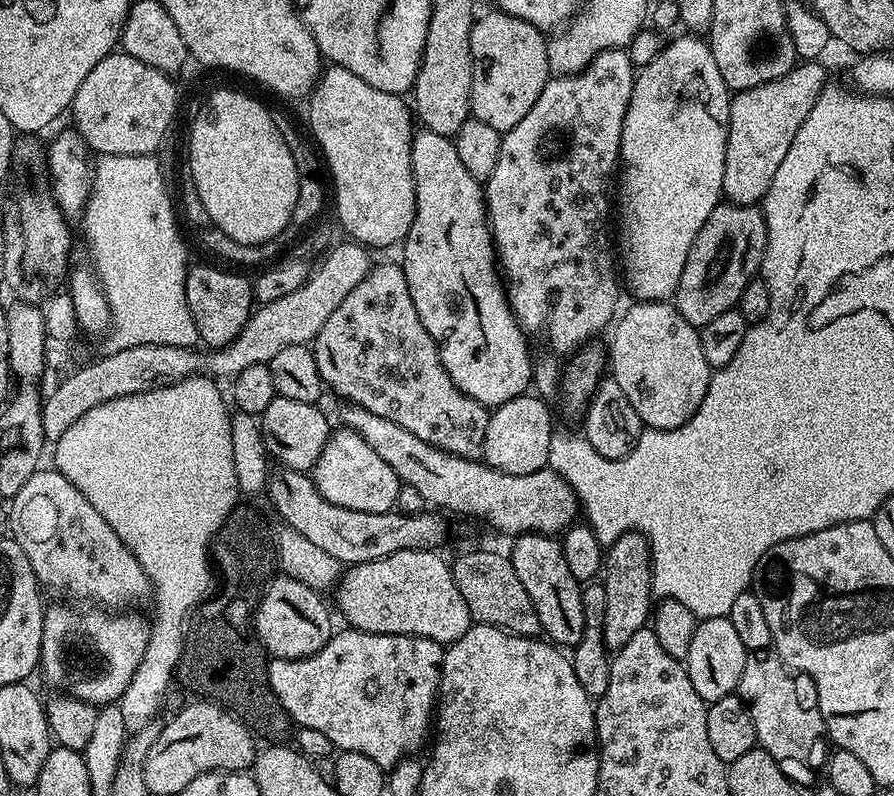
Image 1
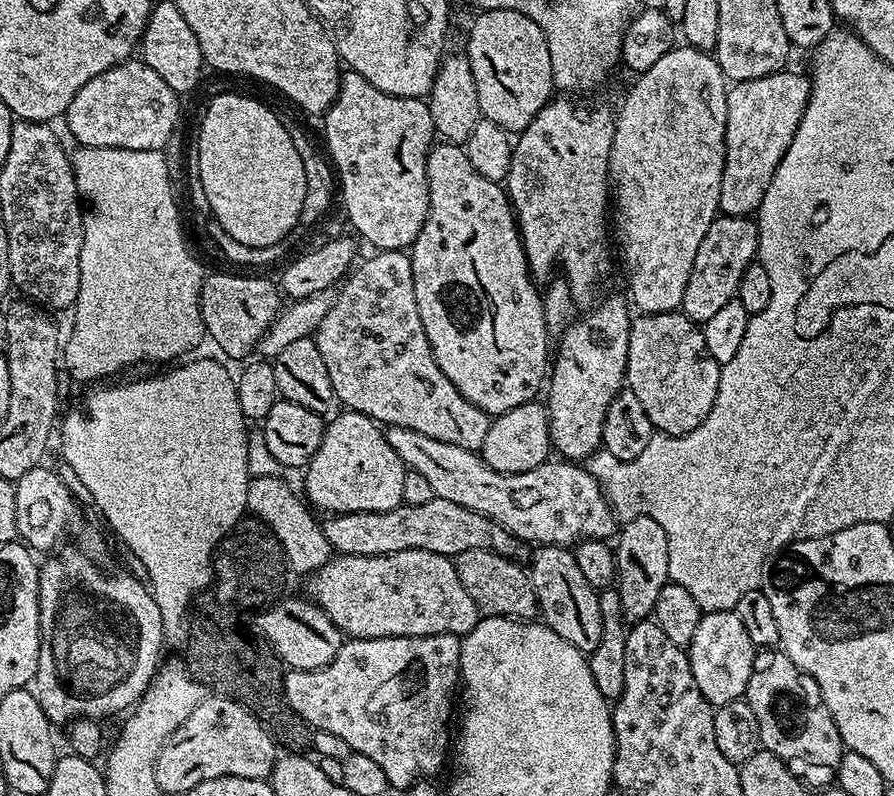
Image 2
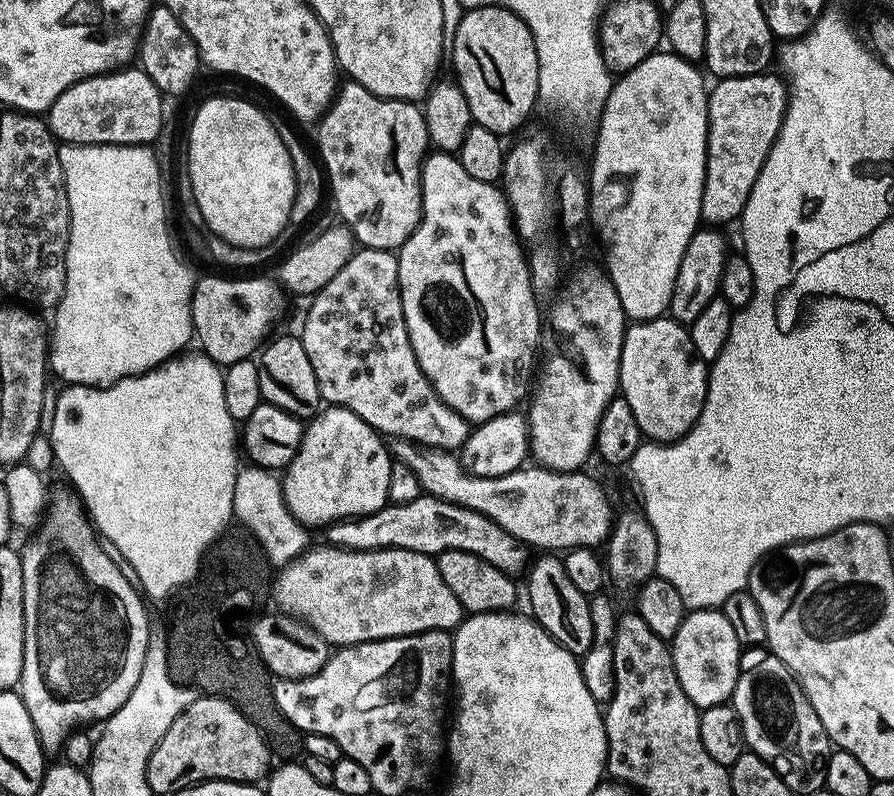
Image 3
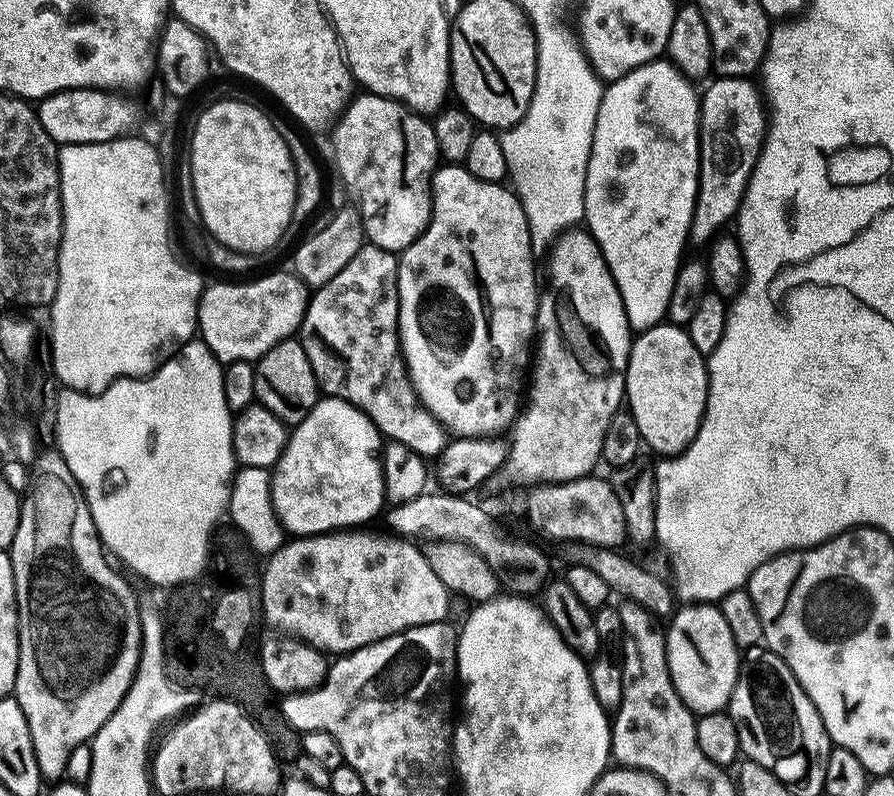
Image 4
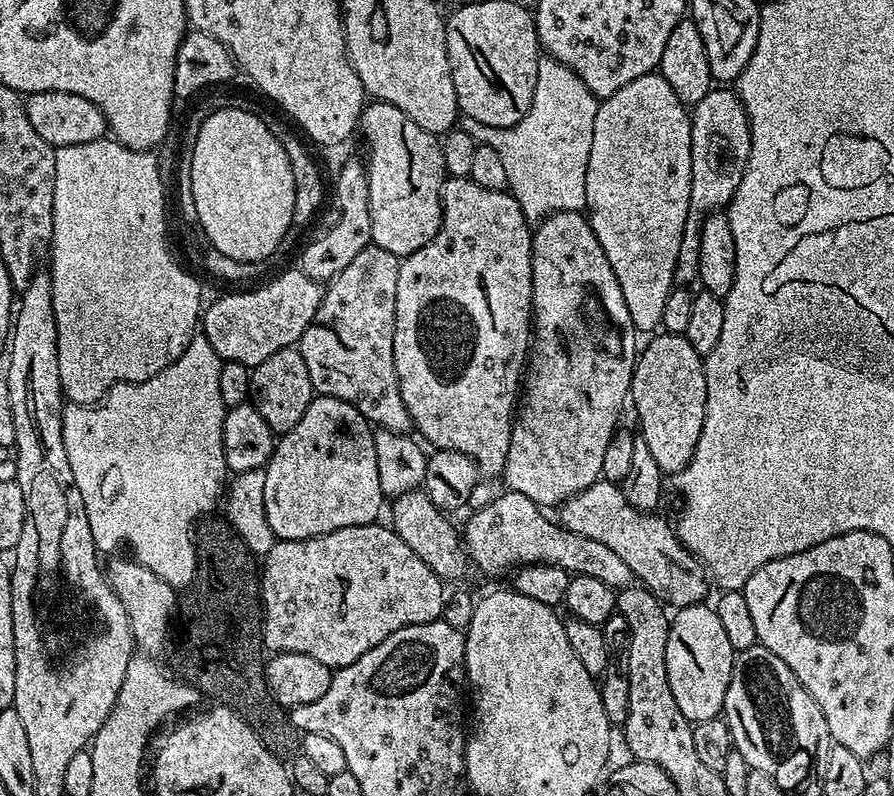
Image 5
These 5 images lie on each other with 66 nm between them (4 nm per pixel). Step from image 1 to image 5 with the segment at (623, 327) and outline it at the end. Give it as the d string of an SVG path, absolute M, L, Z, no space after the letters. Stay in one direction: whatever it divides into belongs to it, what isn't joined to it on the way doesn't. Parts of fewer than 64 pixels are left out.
M656 334L648 345L639 349L636 366L632 370L632 390L630 404L636 407L636 416L640 419L639 435L650 446L650 454L654 454L654 462L658 462L661 472L665 474L683 473L684 467L694 458L694 450L698 446L698 438L704 425L706 410L706 374L704 361L690 346L683 334Z

